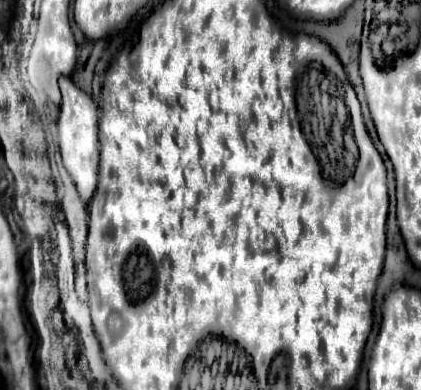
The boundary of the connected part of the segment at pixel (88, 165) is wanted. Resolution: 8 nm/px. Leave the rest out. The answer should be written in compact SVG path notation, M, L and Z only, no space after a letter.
M60 75L60 119L58 119L58 139L62 163L70 177L74 179L80 197L88 201L96 191L96 173L98 173L98 105L92 97L74 85L74 81L66 75Z

